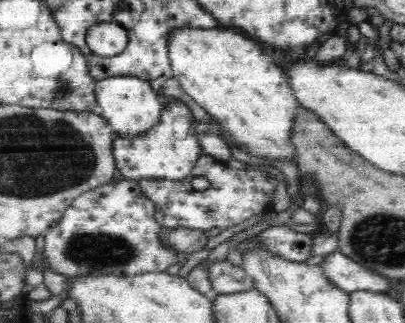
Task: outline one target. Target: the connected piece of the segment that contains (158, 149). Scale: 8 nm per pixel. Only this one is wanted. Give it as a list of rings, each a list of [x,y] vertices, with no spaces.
[[[170,103],[168,109],[161,111],[158,123],[142,136],[126,139],[120,138],[115,133],[112,144],[112,154],[116,162],[119,176],[138,182],[142,179],[174,179],[184,180],[191,175],[198,155],[200,145],[194,133],[192,113],[186,105]]]

